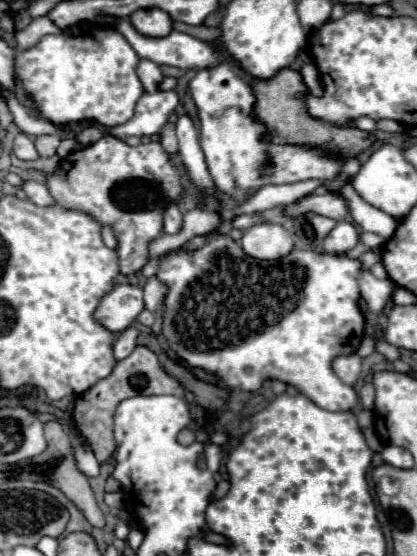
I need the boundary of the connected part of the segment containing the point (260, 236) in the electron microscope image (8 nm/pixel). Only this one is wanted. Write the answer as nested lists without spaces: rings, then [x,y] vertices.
[[[262,222],[248,228],[240,240],[244,252],[258,260],[276,260],[288,256],[294,248],[292,234],[280,224]]]

